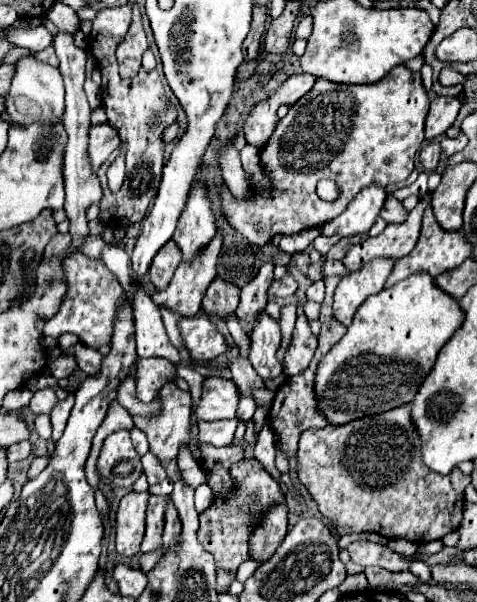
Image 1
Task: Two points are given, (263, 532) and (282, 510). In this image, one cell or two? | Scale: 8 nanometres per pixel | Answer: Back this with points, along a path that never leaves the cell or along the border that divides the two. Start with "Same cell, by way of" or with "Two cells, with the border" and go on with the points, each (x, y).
Same cell, by way of (268, 522)

